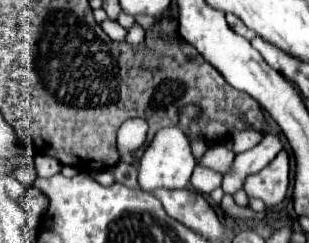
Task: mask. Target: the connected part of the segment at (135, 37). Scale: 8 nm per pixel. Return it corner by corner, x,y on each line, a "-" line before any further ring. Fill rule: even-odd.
136,23
132,29
128,29
128,35
126,35
126,43
132,45
132,47
142,47
144,45
145,31

